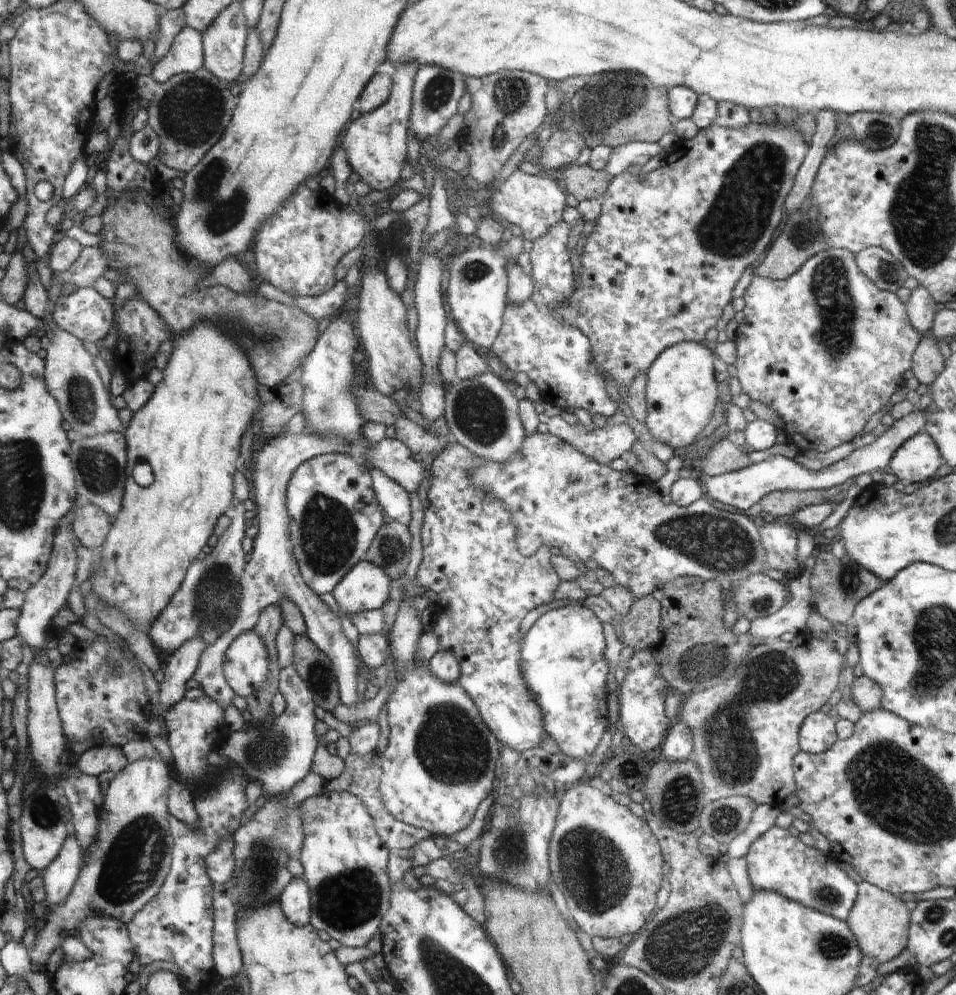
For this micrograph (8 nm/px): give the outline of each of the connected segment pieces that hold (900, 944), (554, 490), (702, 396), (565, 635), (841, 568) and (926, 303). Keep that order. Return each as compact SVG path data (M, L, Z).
M863 881L859 886L852 912L845 922L854 934L864 958L873 959L881 964L892 960L906 948L906 938L909 938L908 918L911 918L911 914L912 910L909 909L908 904L892 896L890 892L884 892L880 887Z
M535 431L534 433L525 435L520 451L511 459L511 461L499 462L499 461L492 461L492 460L489 460L483 457L478 457L477 462L479 463L479 465L474 467L469 472L469 478L473 479L474 487L477 487L478 489L483 489L488 495L493 495L494 499L497 499L500 503L505 503L505 506L509 508L510 512L512 512L513 522L516 523L515 538L518 544L518 550L521 550L522 554L530 557L532 554L537 553L537 551L541 549L542 547L550 548L552 546L556 546L558 547L558 549L561 550L562 556L565 555L568 559L572 559L573 561L575 560L575 558L579 558L582 562L582 566L581 566L582 568L584 564L583 562L585 560L588 560L588 558L592 558L592 560L596 562L596 564L598 564L601 568L603 568L604 570L607 570L608 572L610 572L610 574L612 574L612 576L614 576L614 578L616 579L616 583L618 585L621 585L622 587L625 587L625 588L629 588L629 590L631 591L631 594L636 599L640 599L641 597L650 596L652 593L652 590L654 590L655 588L662 589L664 585L672 584L674 580L678 580L678 578L682 578L682 576L683 577L697 577L697 578L702 578L703 580L714 580L714 581L718 580L720 584L726 585L730 582L738 582L738 580L746 579L747 577L749 577L750 574L763 573L763 571L767 567L765 548L764 548L764 544L762 544L760 540L760 532L756 532L756 526L752 526L752 520L750 520L748 516L744 516L744 513L738 514L738 516L736 516L736 512L726 512L725 509L724 509L724 512L720 512L720 508L716 508L716 506L712 506L710 502L706 502L706 500L704 500L704 496L701 497L697 502L694 502L692 505L689 505L688 507L678 507L676 504L673 504L673 503L664 504L664 502L660 502L660 496L658 496L658 494L656 494L656 490L654 490L654 486L656 485L656 482L652 482L652 481L648 482L648 480L646 480L646 488L644 488L644 480L640 480L638 476L632 476L631 471L623 472L623 473L614 471L609 466L609 464L602 465L601 463L595 462L593 459L590 459L588 456L582 454L581 451L578 451L577 448L570 446L569 443L564 443L561 439L558 439L556 436L553 436L552 434L549 434L549 433L540 434L540 432Z
M682 342L663 352L662 358L653 363L654 370L648 370L648 417L644 423L653 441L668 444L681 454L710 423L718 402L712 358L712 352L702 344Z
M565 605L558 610L542 614L524 636L521 662L530 693L544 711L546 733L560 747L560 752L574 759L585 759L600 743L606 724L608 724L608 706L606 706L606 674L610 670L604 656L606 638L602 622L589 607L584 605Z
M821 546L814 554L816 559L816 565L811 571L811 600L815 603L815 610L818 614L829 620L832 625L848 625L852 622L853 614L860 603L865 600L871 593L874 593L880 588L880 578L874 575L872 571L868 571L865 567L862 567L860 563L856 563L847 553L843 558L836 558L830 552L827 546Z
M918 286L912 290L910 300L906 302L909 312L909 322L915 329L920 330L922 333L929 334L933 326L933 319L937 313L934 300L930 297L928 291L922 286Z

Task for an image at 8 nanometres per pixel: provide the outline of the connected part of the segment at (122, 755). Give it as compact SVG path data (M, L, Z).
M94 745L79 760L78 768L88 775L102 776L104 772L118 774L124 771L130 760L124 748L115 745Z

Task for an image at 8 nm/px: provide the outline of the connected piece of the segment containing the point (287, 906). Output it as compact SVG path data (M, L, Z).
M303 878L293 880L284 888L280 899L281 910L293 926L309 924L311 903L309 889Z

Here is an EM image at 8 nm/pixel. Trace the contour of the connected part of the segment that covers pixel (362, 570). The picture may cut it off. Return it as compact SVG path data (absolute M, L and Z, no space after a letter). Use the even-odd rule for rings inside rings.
M363 560L355 565L345 578L342 578L342 582L334 588L332 596L344 614L382 609L385 602L392 596L389 592L391 581L392 579L386 576L384 568L374 567L372 563Z

